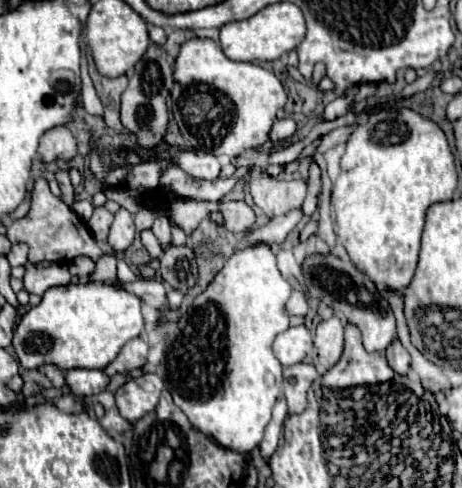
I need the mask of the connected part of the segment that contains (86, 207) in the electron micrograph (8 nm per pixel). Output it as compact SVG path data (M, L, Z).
M75 201L73 203L73 211L83 219L83 221L89 221L89 217L93 215L93 205L91 205L91 201Z

